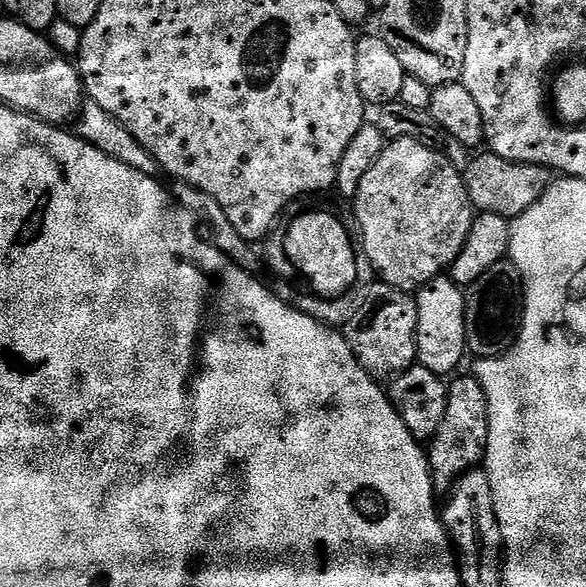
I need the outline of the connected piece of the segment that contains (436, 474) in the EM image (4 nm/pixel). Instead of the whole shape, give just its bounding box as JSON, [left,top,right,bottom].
[427,376,489,490]

